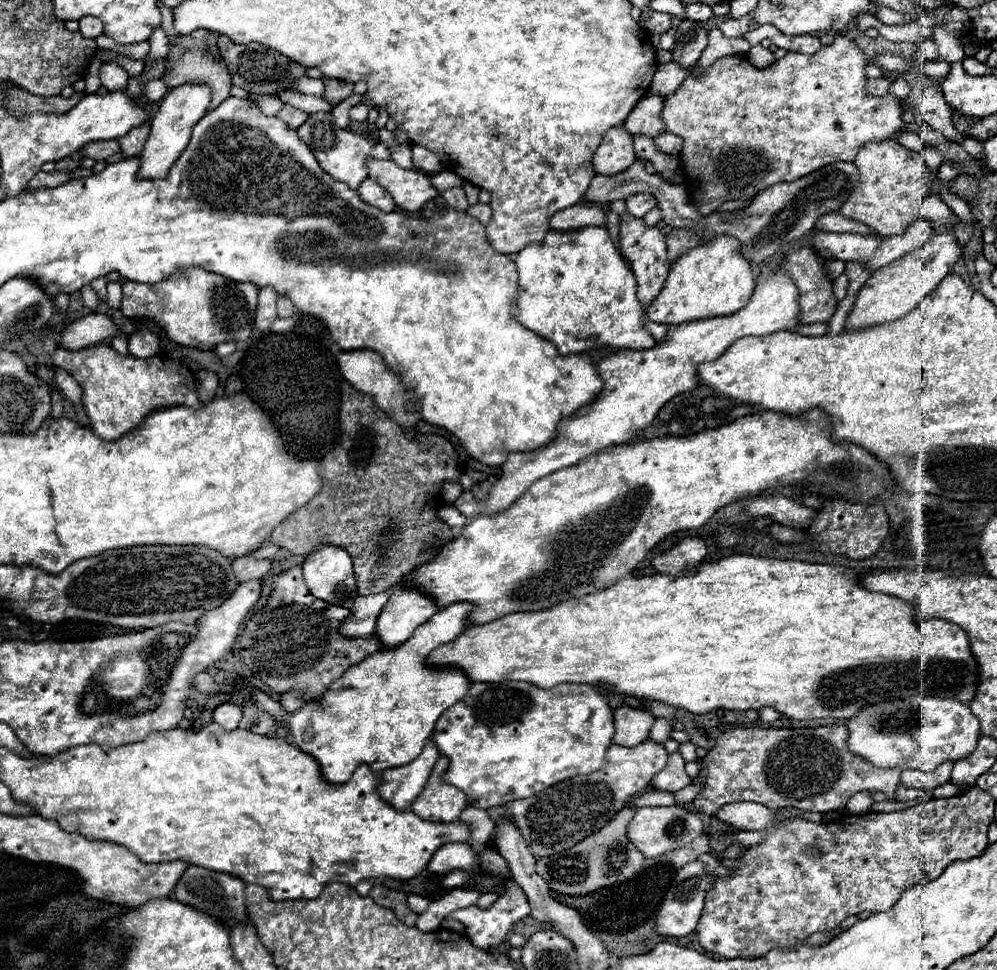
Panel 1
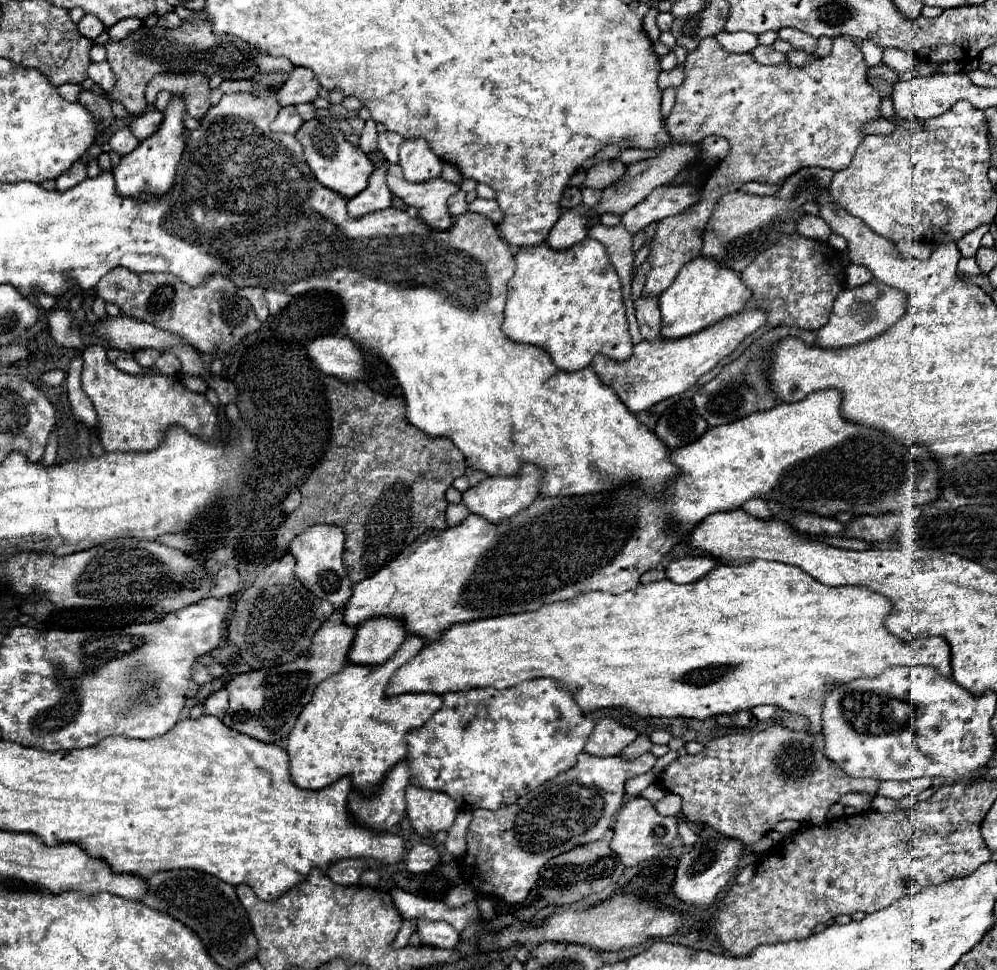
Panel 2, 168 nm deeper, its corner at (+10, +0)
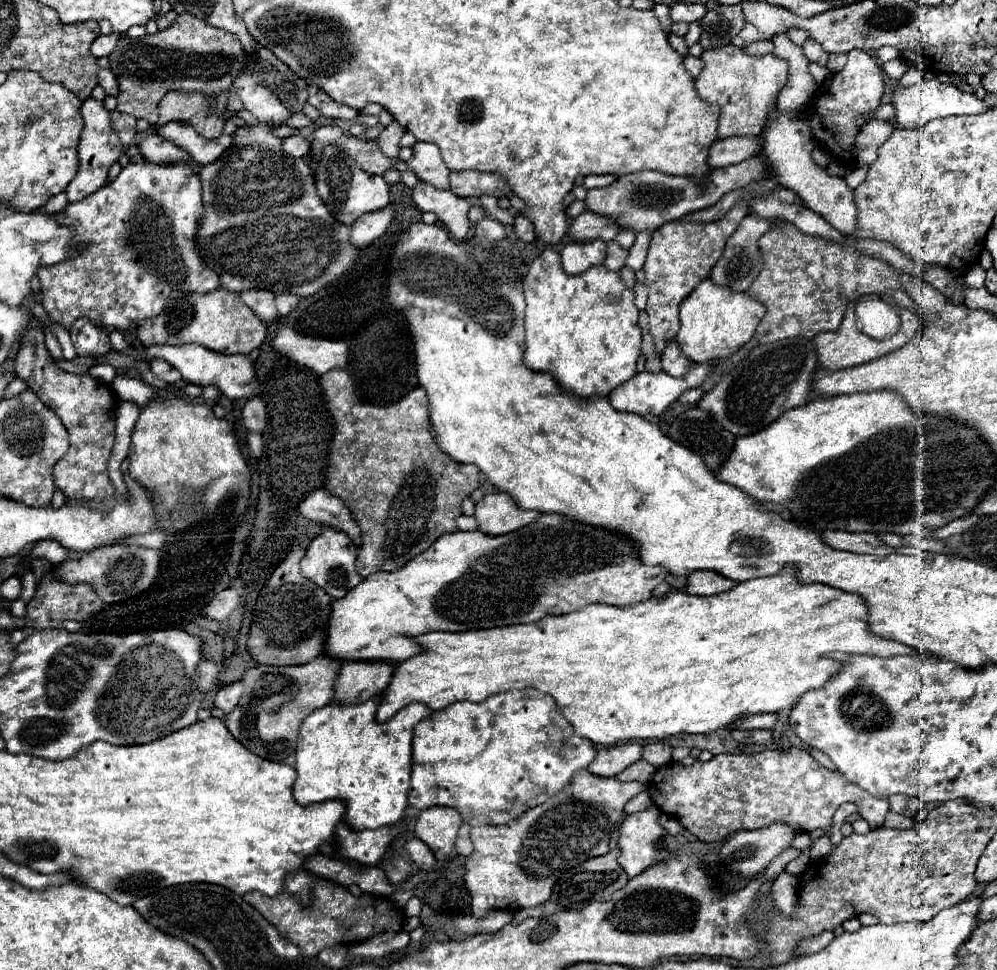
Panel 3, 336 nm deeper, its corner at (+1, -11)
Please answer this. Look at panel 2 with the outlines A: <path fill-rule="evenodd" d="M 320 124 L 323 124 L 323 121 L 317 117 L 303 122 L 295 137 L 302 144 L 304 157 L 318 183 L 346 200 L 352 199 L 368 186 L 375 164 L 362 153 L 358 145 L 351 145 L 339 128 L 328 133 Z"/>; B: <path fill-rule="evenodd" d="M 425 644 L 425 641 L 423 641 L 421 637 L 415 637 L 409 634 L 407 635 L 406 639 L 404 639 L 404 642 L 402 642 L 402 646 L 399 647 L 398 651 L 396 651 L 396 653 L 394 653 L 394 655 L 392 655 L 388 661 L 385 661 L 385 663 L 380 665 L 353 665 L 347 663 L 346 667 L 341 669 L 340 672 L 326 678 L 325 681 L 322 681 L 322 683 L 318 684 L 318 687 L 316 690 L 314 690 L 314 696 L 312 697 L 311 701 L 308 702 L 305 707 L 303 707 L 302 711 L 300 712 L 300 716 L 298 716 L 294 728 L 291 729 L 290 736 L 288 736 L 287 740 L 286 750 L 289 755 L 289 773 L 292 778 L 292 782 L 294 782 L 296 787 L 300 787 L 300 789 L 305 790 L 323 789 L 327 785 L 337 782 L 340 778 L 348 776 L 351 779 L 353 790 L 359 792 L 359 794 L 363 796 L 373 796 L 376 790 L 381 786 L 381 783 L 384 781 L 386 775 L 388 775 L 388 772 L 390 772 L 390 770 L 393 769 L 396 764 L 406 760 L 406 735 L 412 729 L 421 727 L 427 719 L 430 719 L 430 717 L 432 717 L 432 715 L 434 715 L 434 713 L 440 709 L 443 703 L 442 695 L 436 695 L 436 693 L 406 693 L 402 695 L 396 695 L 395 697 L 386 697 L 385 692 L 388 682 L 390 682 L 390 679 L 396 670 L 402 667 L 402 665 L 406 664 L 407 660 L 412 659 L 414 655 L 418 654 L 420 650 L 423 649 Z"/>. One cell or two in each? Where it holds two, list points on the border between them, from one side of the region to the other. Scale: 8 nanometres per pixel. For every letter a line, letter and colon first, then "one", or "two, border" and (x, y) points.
A: one
B: one

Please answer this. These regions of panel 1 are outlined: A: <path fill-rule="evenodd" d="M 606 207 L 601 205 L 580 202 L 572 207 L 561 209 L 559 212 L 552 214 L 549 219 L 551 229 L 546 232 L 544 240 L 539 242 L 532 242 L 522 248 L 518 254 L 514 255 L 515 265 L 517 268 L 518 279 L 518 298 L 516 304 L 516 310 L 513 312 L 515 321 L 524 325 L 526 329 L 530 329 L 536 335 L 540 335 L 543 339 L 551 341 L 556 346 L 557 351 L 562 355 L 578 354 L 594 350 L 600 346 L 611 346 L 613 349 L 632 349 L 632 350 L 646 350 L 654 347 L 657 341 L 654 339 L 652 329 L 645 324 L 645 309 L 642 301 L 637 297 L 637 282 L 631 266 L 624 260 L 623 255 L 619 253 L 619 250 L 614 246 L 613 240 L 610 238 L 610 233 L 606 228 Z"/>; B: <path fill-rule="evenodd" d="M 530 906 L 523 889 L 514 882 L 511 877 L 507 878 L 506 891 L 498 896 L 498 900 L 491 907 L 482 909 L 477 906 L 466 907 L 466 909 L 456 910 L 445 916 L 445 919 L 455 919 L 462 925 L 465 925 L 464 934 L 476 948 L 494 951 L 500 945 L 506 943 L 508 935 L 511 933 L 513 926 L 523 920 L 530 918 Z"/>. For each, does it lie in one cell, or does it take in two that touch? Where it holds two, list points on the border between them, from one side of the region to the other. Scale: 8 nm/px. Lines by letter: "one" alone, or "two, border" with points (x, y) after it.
A: two, border (604, 226), (589, 225), (568, 230), (551, 228)
B: one

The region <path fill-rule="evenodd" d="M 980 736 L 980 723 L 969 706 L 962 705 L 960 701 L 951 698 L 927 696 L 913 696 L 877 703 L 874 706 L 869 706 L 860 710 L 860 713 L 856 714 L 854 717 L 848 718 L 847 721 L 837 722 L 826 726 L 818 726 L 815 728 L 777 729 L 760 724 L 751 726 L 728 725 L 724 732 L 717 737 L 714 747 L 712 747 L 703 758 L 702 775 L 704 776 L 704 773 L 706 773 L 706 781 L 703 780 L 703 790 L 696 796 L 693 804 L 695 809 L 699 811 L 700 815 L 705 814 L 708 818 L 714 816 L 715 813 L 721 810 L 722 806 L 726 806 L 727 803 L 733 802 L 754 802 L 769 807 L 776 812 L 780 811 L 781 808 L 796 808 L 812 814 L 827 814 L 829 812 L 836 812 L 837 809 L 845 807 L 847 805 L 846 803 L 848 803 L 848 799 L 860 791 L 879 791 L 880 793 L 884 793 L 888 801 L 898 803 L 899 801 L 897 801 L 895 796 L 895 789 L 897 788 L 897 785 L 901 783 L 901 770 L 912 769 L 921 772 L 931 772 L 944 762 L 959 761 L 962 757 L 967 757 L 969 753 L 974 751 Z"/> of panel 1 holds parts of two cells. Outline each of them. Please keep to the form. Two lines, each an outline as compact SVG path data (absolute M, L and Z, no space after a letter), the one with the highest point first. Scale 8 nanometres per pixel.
M913 696L877 703L860 710L856 716L844 721L849 729L848 750L863 757L876 768L897 768L931 772L944 762L955 762L974 751L979 741L980 723L967 705L951 698Z
M837 722L815 728L769 728L766 725L728 725L717 737L714 747L703 758L703 790L693 804L700 815L714 816L722 806L733 802L754 802L780 811L781 808L796 808L810 813L827 814L845 807L855 793L871 791L884 793L888 801L898 803L895 789L901 783L901 770L897 768L876 768L863 757L848 750L849 729L844 722Z

